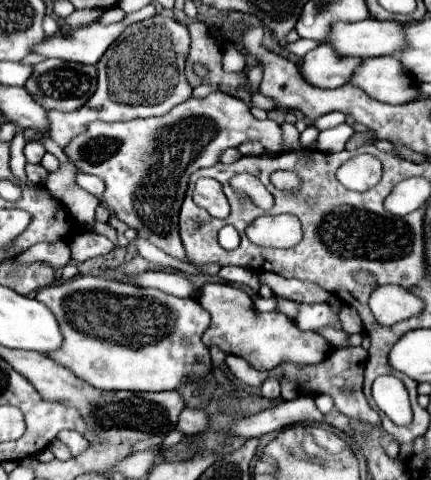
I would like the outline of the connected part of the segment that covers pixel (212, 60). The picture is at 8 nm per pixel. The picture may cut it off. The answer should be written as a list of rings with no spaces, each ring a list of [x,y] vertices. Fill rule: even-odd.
[[[193,22],[189,24],[189,34],[191,34],[191,52],[187,58],[187,80],[189,84],[197,86],[201,82],[215,82],[221,88],[245,88],[247,92],[251,92],[247,78],[237,72],[237,74],[229,74],[223,70],[223,48],[217,46],[209,36],[207,36],[207,26],[203,22]],[[201,64],[207,68],[207,76],[205,78],[195,78],[193,66]]]

